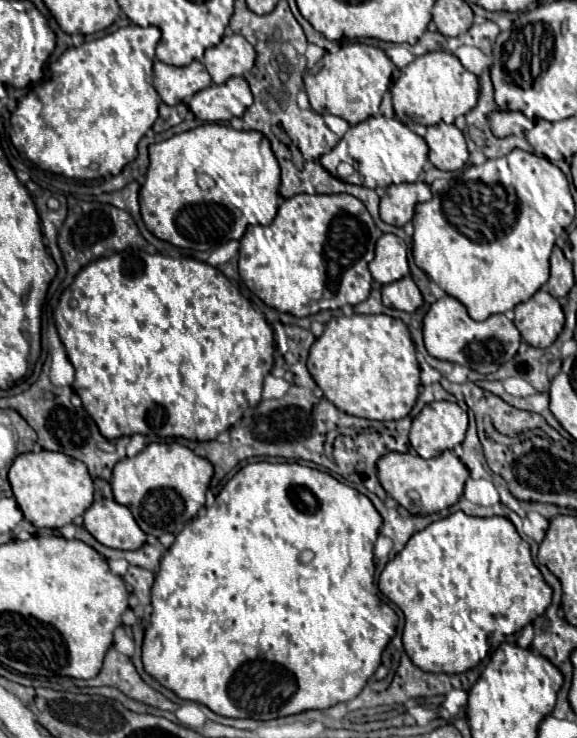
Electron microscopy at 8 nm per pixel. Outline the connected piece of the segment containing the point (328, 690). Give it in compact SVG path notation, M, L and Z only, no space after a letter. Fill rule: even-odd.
M251 463L245 465L215 497L215 503L207 507L203 515L197 515L177 537L175 543L167 549L161 559L161 569L155 575L151 589L153 615L151 623L145 629L143 639L143 665L149 675L153 675L161 685L171 689L181 699L197 701L209 707L213 713L223 717L249 717L249 719L277 719L307 709L327 709L335 703L349 701L365 687L367 679L375 673L381 663L381 653L395 635L397 615L395 611L379 597L375 585L375 565L373 565L373 545L379 537L383 517L373 507L373 503L361 495L357 489L337 481L329 473L303 467L299 463ZM301 551L313 551L315 557L311 563L301 563Z

